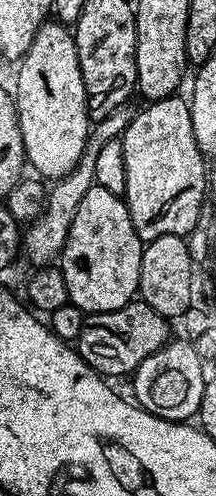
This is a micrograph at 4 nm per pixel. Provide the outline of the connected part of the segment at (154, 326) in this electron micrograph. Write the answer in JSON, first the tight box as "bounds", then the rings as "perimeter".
{"bounds":[75,299,170,379],"perimeter":[[[134,299],[128,301],[110,313],[90,313],[83,323],[83,331],[79,331],[75,348],[89,366],[106,379],[133,374],[155,351],[169,344],[170,322],[159,311],[155,311],[146,301]]]}

